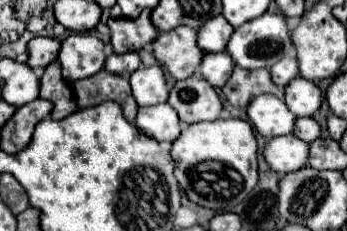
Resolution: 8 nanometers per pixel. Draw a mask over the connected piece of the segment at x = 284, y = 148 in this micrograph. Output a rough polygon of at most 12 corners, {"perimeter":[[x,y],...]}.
{"perimeter":[[295,135],[273,137],[265,163],[279,175],[305,167],[309,145]]}

